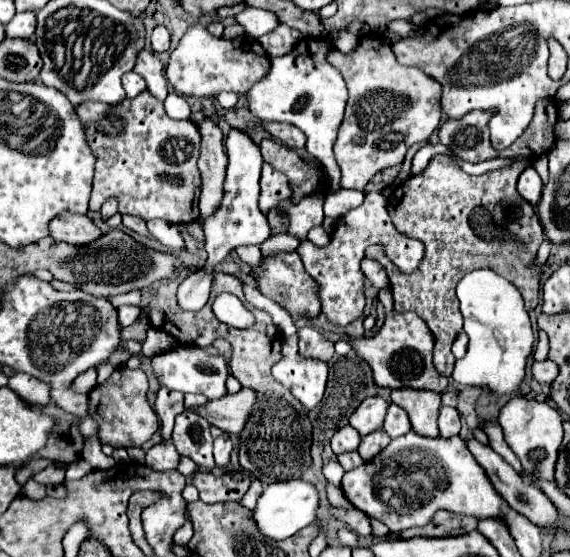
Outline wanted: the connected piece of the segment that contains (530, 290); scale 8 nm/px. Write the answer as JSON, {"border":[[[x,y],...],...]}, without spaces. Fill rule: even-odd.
{"border":[[[436,154],[428,162],[426,170],[422,174],[410,176],[402,184],[398,184],[394,188],[394,196],[390,196],[390,200],[388,200],[388,214],[392,218],[394,228],[400,234],[416,238],[424,244],[424,258],[420,262],[420,268],[416,268],[414,272],[400,272],[400,268],[396,268],[378,246],[366,248],[366,256],[372,260],[378,260],[388,272],[390,286],[394,292],[394,310],[396,312],[412,310],[428,324],[430,332],[434,334],[434,366],[444,376],[452,374],[452,368],[456,362],[450,348],[452,348],[452,342],[456,340],[458,332],[462,330],[462,314],[460,314],[460,306],[458,306],[454,288],[466,272],[476,270],[476,268],[490,268],[496,274],[510,280],[522,292],[522,298],[524,298],[524,304],[528,310],[534,310],[538,304],[538,282],[540,282],[542,270],[528,268],[528,266],[532,264],[532,260],[538,252],[538,246],[544,242],[544,232],[542,232],[540,220],[538,220],[534,208],[530,206],[530,202],[524,200],[516,192],[516,180],[528,168],[528,164],[530,164],[530,160],[520,156],[514,160],[512,166],[502,168],[498,172],[470,176],[464,170],[460,170],[448,156]]]}

